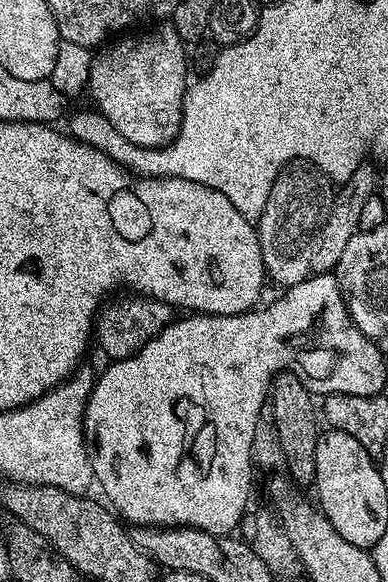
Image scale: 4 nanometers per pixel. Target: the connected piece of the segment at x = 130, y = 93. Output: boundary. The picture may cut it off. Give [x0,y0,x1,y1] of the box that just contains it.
[88,23,189,149]

